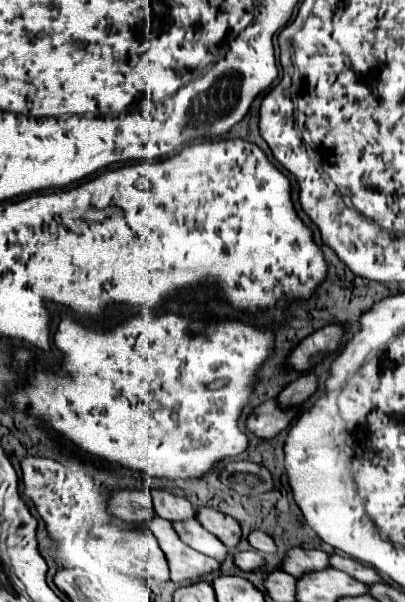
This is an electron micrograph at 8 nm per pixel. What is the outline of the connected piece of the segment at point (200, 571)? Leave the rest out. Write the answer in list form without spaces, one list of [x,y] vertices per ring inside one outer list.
[[[152,527],[152,533],[158,537],[162,551],[170,565],[170,577],[174,583],[182,581],[200,581],[208,573],[214,573],[220,569],[220,563],[216,559],[202,559],[202,553],[194,551],[186,545],[176,545],[176,531],[156,531]]]

